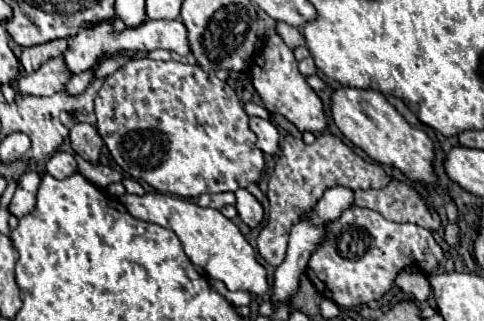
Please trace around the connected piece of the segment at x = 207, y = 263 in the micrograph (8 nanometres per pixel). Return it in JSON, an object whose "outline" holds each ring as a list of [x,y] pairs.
{"outline":[[[126,193],[120,199],[128,207],[130,215],[134,215],[136,219],[172,229],[182,241],[188,259],[194,265],[202,267],[208,273],[208,277],[222,281],[230,291],[240,289],[252,295],[264,295],[268,291],[266,269],[258,263],[256,251],[244,239],[240,229],[230,219],[226,219],[218,209],[204,209],[194,201],[176,195],[162,195],[162,193],[146,193],[144,197]]]}

